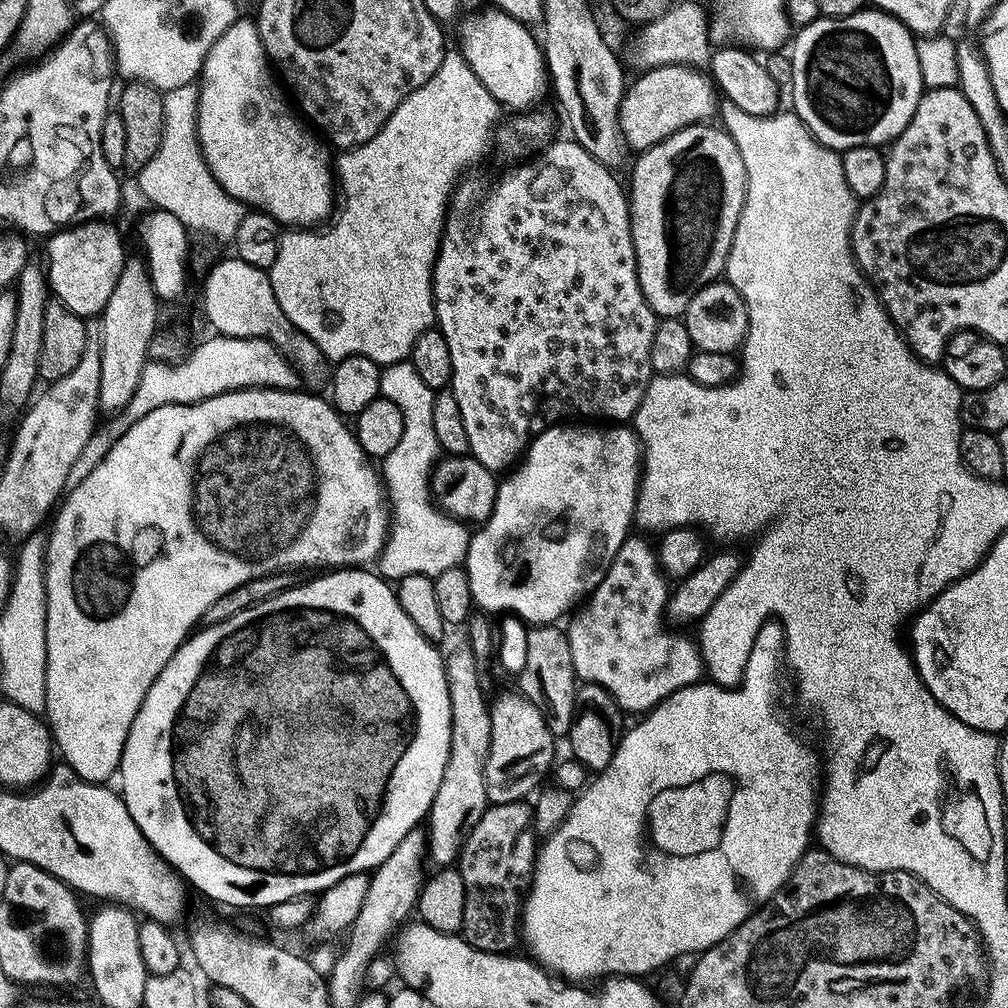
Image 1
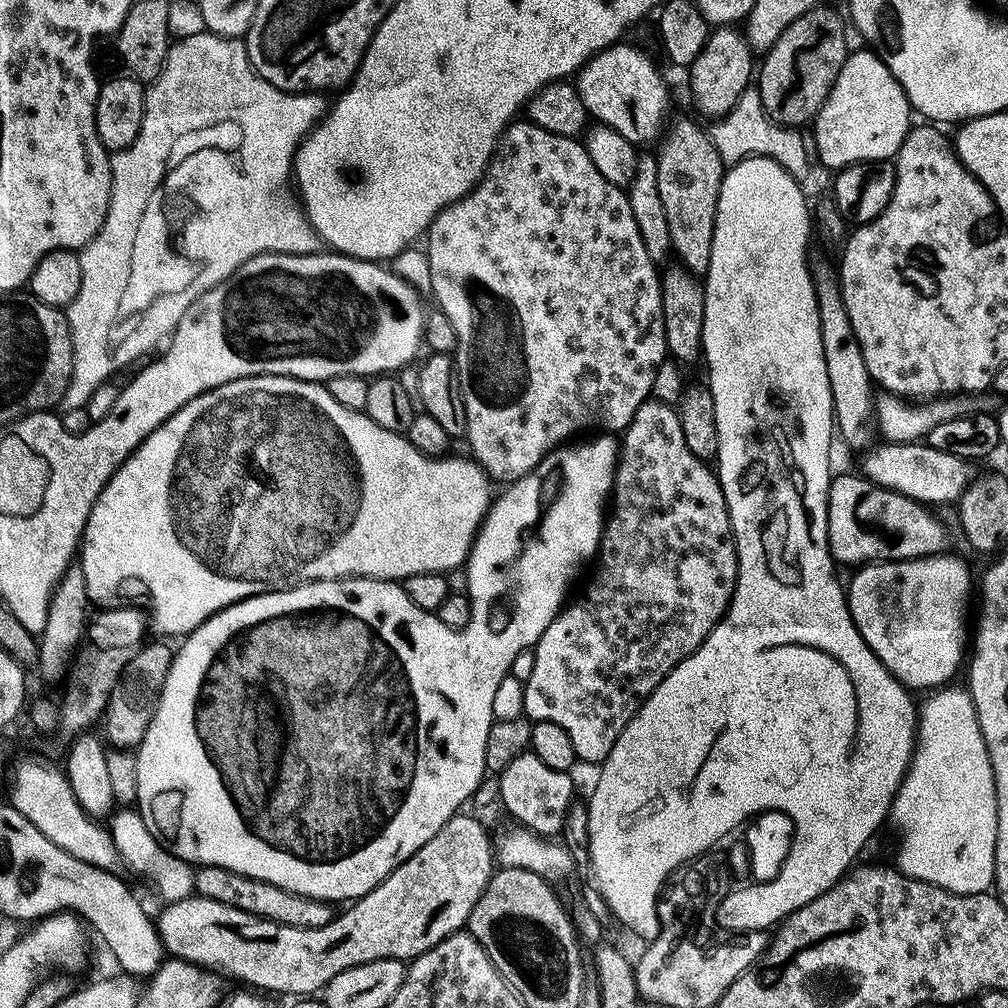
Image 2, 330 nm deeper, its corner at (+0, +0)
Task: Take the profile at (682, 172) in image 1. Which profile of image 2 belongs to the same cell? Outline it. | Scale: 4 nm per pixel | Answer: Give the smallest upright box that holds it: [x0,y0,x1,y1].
[688,26,754,118]

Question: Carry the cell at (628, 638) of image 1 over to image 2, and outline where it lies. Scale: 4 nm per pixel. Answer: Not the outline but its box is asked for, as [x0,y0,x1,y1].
[523,398,738,766]

